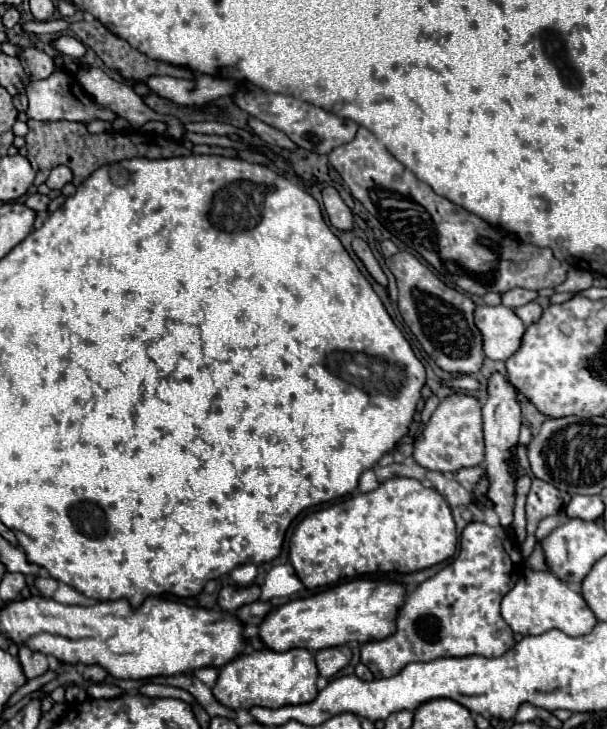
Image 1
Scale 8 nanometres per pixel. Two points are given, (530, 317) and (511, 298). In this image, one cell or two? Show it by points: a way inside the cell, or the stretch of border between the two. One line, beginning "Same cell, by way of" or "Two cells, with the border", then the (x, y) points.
Two cells, with the border (514, 310), (517, 307), (522, 307), (523, 305), (527, 305), (527, 303), (532, 303), (533, 301), (535, 301)

